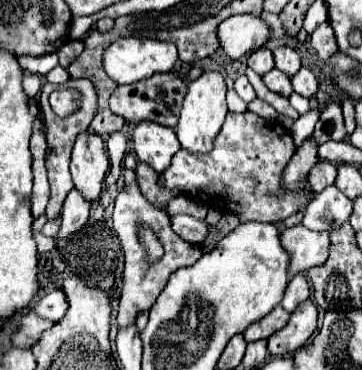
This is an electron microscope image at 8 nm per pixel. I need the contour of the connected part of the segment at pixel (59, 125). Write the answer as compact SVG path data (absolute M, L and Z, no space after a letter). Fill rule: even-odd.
M68 80L64 84L44 84L42 90L40 90L40 108L42 108L42 114L44 114L44 122L46 122L46 136L48 136L48 152L46 152L46 170L48 170L48 182L50 182L50 202L48 202L48 208L46 208L46 216L50 220L58 218L60 216L60 210L62 210L62 202L66 198L66 194L74 188L72 184L72 176L70 176L70 154L72 154L72 146L74 146L74 140L80 132L88 130L94 114L96 114L96 94L94 94L94 86L88 82L88 80ZM66 88L76 88L80 92L80 108L66 116L66 118L60 118L52 112L50 108L50 94L54 90L66 90Z

